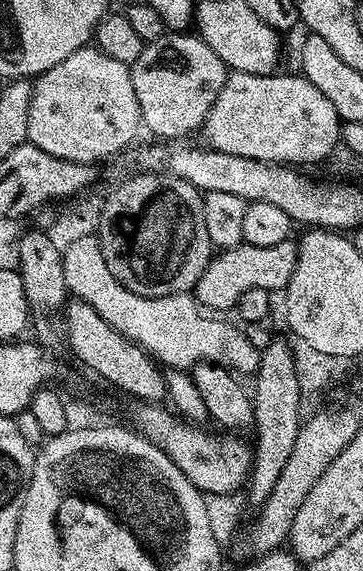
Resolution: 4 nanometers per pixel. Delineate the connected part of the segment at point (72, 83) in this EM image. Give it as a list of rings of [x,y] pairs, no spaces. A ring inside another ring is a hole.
[[[89,44],[70,52],[70,56],[62,60],[62,64],[54,64],[54,68],[35,79],[30,96],[28,142],[42,148],[42,152],[50,152],[50,156],[71,162],[100,164],[103,158],[126,149],[141,130],[138,96],[134,96],[129,63],[114,60],[114,56],[106,56],[106,52],[96,49],[95,45]]]

